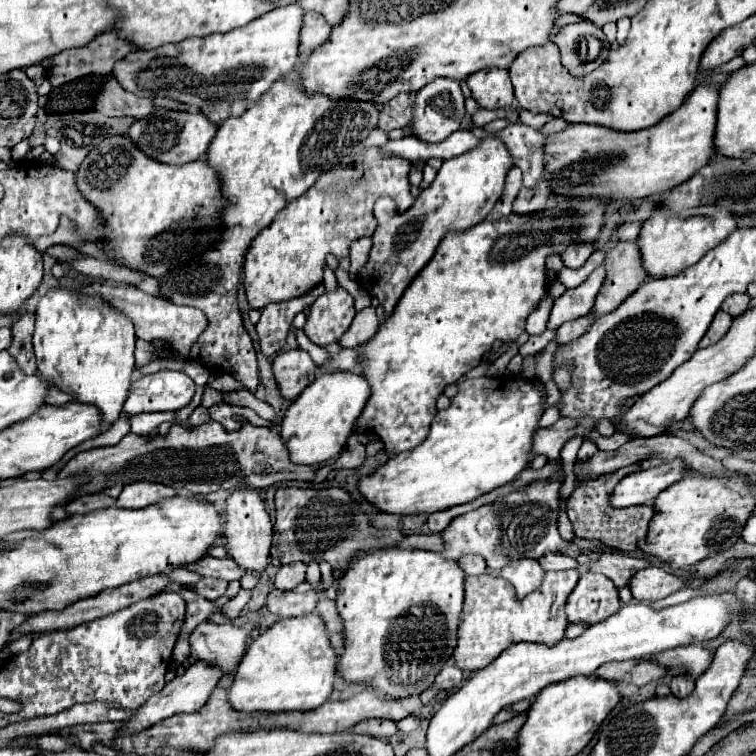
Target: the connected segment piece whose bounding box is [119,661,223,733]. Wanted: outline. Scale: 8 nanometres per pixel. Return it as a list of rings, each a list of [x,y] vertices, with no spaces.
[[[197,661],[195,665],[191,665],[183,675],[175,677],[173,681],[169,681],[159,693],[155,693],[155,697],[149,697],[127,721],[121,723],[119,731],[127,731],[127,733],[135,733],[135,731],[143,731],[143,729],[149,729],[151,725],[159,723],[161,719],[167,719],[175,713],[191,713],[191,711],[197,711],[205,701],[207,697],[211,695],[211,691],[217,687],[219,679],[223,677],[223,673],[203,661]]]

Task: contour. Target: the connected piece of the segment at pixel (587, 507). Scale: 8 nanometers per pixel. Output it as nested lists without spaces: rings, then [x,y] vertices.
[[[643,461],[643,463],[635,463],[631,467],[623,467],[615,473],[597,477],[589,483],[585,483],[583,487],[575,489],[571,493],[571,497],[567,499],[567,513],[569,513],[569,521],[573,525],[573,533],[579,539],[599,539],[603,541],[607,547],[617,549],[617,551],[637,551],[637,543],[641,539],[645,539],[647,535],[647,525],[653,517],[653,507],[651,505],[635,505],[635,507],[627,507],[627,509],[617,509],[613,505],[607,505],[605,509],[605,497],[609,497],[613,493],[613,487],[629,473],[637,471],[637,469],[645,469],[653,465],[651,461]]]

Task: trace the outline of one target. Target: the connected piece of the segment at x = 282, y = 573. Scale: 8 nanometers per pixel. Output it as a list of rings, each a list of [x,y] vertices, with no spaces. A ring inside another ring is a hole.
[[[289,563],[289,565],[281,565],[275,579],[273,579],[273,585],[277,589],[295,589],[295,585],[303,583],[305,581],[305,565],[303,563]]]

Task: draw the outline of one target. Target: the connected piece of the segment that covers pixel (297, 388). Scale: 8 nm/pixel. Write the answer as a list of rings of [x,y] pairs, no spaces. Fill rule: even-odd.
[[[297,347],[281,351],[275,357],[273,373],[283,397],[295,399],[317,377],[317,365],[313,363],[311,355],[305,349]]]

